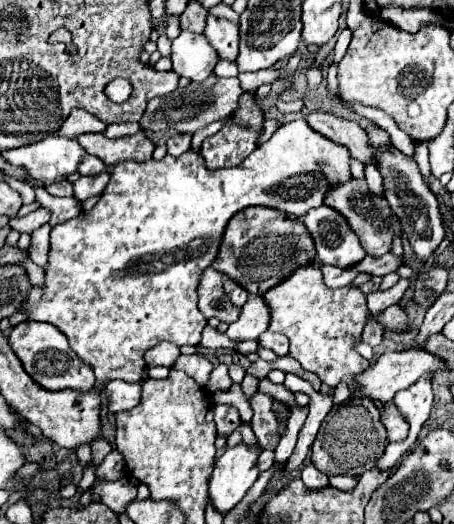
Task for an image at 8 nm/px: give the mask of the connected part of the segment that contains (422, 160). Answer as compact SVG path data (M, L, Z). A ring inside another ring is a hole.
M419 142L416 144L415 156L420 172L424 178L424 181L430 186L430 163L429 163L429 152L428 142Z

